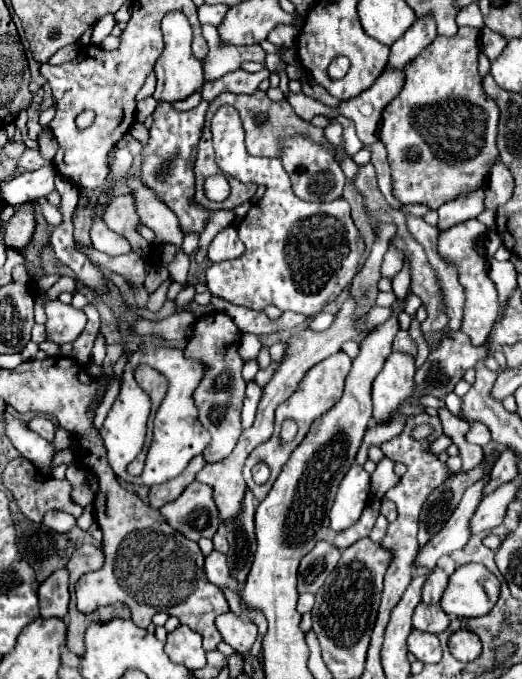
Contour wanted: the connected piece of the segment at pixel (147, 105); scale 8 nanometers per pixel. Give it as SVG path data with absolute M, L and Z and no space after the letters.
M152 96L140 101L137 104L137 113L135 111L136 122L144 123L146 118L154 112L157 103L158 102Z

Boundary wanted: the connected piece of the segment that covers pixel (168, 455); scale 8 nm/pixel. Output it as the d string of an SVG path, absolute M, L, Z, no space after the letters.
M140 347L138 351L134 351L130 361L126 363L122 383L126 379L130 379L130 371L136 365L142 365L142 363L148 363L150 367L158 369L170 381L168 383L168 393L166 393L164 401L160 403L160 407L156 411L156 417L154 417L154 441L152 441L152 445L148 449L148 455L146 455L146 469L138 477L130 477L126 473L128 483L152 487L152 485L158 485L158 483L164 483L164 481L170 481L170 479L178 477L186 469L188 461L204 451L204 447L208 445L210 435L208 435L208 431L204 431L204 427L200 427L200 421L196 419L196 405L192 403L192 389L198 387L198 383L202 379L202 373L204 373L204 365L196 363L194 359L186 359L184 353L178 351L178 349Z

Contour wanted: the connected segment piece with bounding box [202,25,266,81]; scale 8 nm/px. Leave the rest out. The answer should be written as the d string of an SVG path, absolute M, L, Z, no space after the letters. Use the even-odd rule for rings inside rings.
M204 25L204 39L208 41L208 55L202 61L204 65L204 79L216 81L230 71L240 69L244 61L264 61L264 49L260 45L224 45L220 33L212 25Z

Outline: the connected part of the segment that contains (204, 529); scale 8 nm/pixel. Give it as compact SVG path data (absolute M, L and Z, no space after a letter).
M200 481L186 487L176 501L160 507L160 513L172 529L192 541L200 537L212 539L220 525L220 515L212 501L212 487Z

